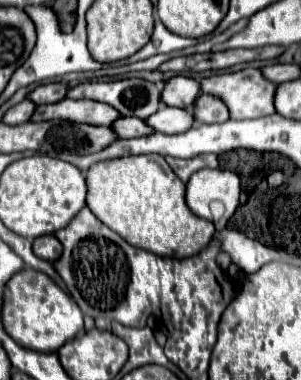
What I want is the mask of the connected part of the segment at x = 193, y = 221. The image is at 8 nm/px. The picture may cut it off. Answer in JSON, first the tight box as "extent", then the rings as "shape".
{"extent":[86,155,214,259],"shape":[[[128,155],[96,163],[86,173],[86,183],[88,207],[132,247],[186,259],[202,251],[214,235],[214,225],[188,209],[184,201],[186,185],[160,155]]]}

